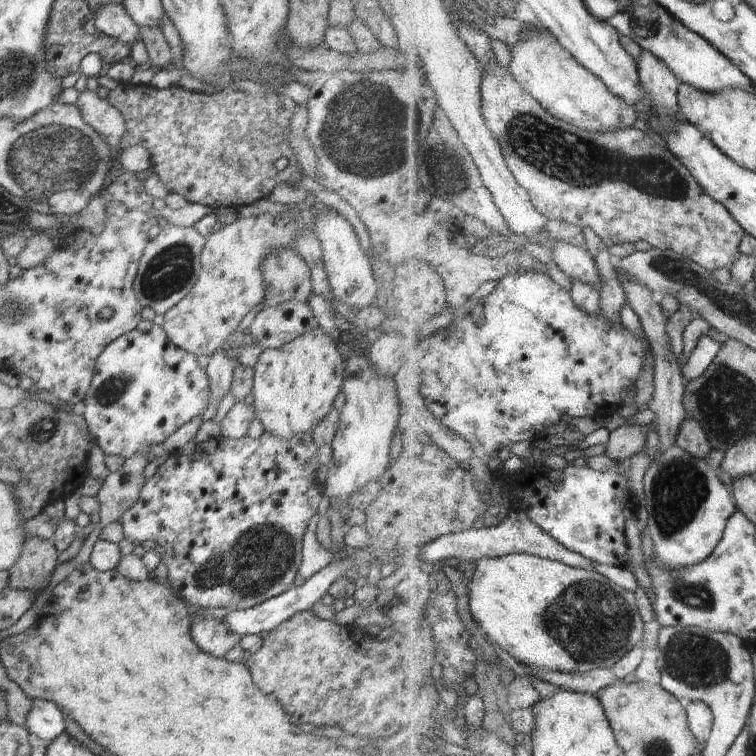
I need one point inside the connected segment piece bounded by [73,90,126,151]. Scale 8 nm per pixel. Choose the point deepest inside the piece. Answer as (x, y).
(102, 117)

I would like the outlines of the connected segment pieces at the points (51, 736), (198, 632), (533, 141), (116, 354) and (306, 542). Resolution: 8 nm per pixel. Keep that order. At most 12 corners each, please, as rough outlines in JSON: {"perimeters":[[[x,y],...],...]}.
{"perimeters":[[[31,699],[24,727],[52,742],[66,732],[66,714],[53,702]],[[190,616],[196,646],[224,659],[241,642],[223,619]],[[496,60],[487,125],[550,220],[732,271],[748,234],[640,129],[556,118]],[[163,327],[107,344],[78,410],[102,452],[146,455],[213,403]],[[318,514],[303,534],[301,576],[320,572],[337,557],[315,535]]]}

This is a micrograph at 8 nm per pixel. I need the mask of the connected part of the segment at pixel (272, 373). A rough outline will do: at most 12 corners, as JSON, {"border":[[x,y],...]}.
{"border":[[319,326],[264,349],[252,407],[282,440],[312,432],[346,376]]}

